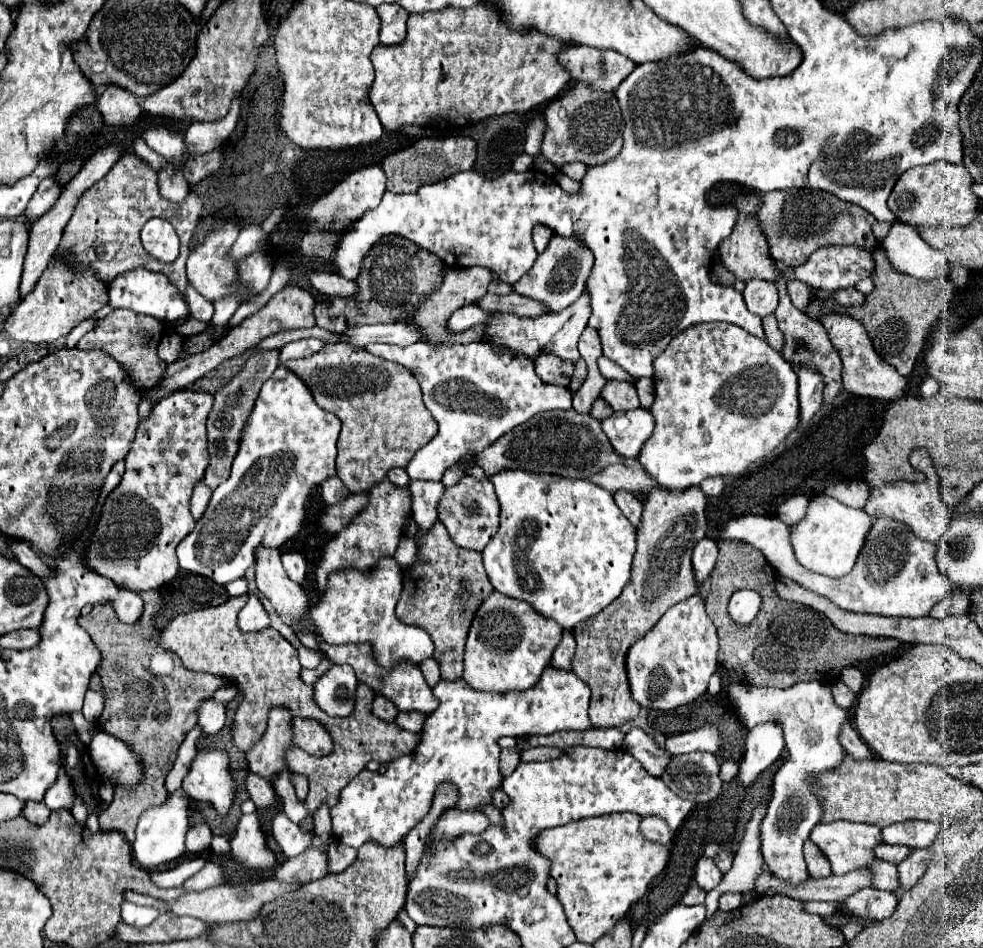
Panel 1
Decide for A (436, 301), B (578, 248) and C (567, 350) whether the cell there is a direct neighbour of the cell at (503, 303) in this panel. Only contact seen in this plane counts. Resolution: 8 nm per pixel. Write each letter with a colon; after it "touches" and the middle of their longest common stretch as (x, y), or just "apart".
A: touches (480, 298)
B: touches (532, 299)
C: touches (519, 315)

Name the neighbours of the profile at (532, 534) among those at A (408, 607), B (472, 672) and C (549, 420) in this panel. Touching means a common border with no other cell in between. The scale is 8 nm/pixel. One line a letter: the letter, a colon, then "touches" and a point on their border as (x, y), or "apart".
A: touches (486, 572)
B: touches (530, 606)
C: touches (556, 474)

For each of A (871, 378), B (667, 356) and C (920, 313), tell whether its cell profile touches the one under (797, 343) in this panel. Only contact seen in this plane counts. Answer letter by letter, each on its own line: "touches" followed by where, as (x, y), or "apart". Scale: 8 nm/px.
A: touches (836, 350)
B: touches (786, 360)
C: touches (810, 317)

